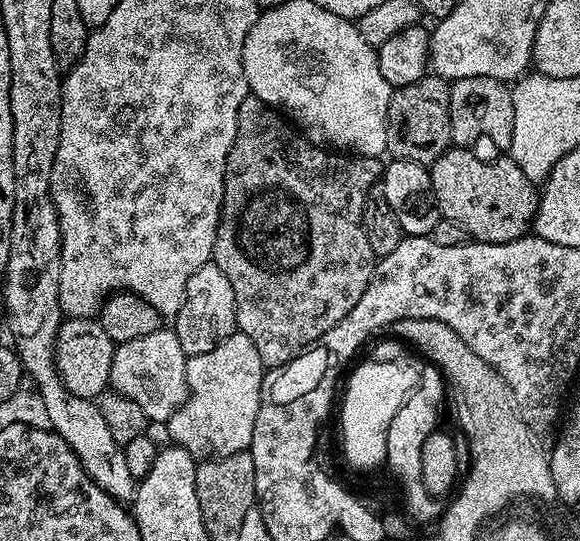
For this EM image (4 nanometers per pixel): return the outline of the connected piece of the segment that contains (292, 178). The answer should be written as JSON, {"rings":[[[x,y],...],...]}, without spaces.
{"rings":[[[248,94],[245,102],[241,102],[241,110],[237,114],[237,138],[225,162],[223,209],[219,215],[219,225],[211,255],[214,264],[221,270],[221,274],[229,278],[229,286],[233,286],[233,298],[237,310],[235,322],[238,331],[244,332],[249,342],[257,346],[257,354],[261,354],[264,369],[279,368],[283,364],[288,364],[294,356],[306,352],[316,340],[320,340],[326,332],[333,330],[333,326],[337,326],[337,322],[341,322],[341,318],[345,318],[345,314],[349,314],[349,310],[353,310],[357,302],[361,302],[361,294],[365,294],[365,286],[369,286],[377,263],[377,257],[369,246],[369,238],[365,238],[363,207],[372,186],[380,183],[381,164],[379,163],[380,161],[374,156],[340,154],[338,151],[328,150],[311,143],[306,136],[296,131],[276,109],[261,102],[256,96]]]}

